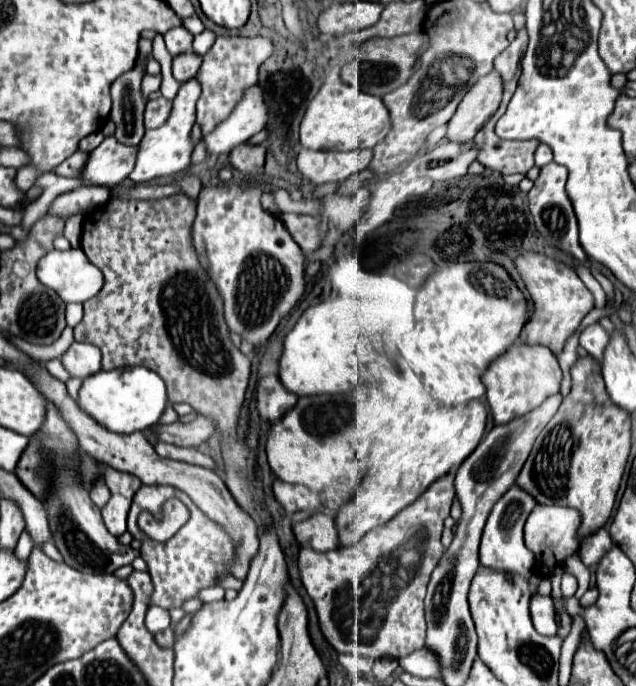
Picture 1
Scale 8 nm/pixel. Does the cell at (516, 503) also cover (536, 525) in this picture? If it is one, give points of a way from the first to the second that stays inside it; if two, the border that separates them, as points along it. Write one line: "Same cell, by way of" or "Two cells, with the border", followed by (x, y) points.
Two cells, with the border (535, 572), (535, 554), (525, 545), (524, 524), (526, 523), (527, 517), (531, 514), (531, 511), (535, 508), (535, 505), (538, 504)

